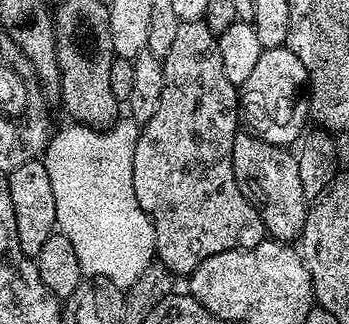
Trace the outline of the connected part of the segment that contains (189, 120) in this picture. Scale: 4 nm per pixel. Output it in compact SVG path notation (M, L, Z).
M203 20L181 22L171 44L170 52L162 61L164 64L162 100L158 100L158 108L154 111L154 116L150 116L150 120L143 123L138 136L138 144L134 148L134 196L138 196L138 204L147 212L154 224L156 258L159 264L164 266L173 276L179 276L179 274L187 276L191 274L194 268L198 268L198 264L202 264L202 260L206 260L210 256L218 256L218 252L254 248L260 242L265 241L266 231L262 224L262 216L249 204L246 196L242 196L234 176L232 153L234 152L234 140L238 133L238 127L236 127L236 122L238 126L238 90L237 87L230 84L230 80L226 80L226 71L222 69L219 37L213 34L212 29Z

